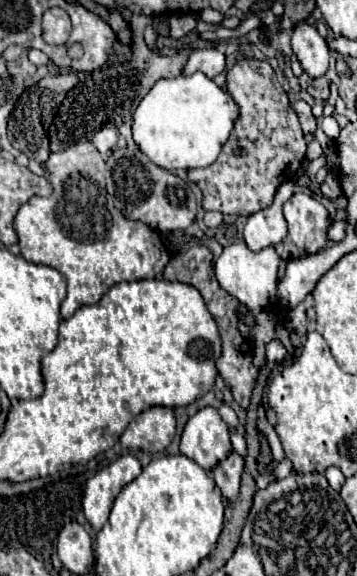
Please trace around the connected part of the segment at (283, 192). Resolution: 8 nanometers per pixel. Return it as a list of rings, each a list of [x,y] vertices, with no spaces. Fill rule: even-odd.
[[[284,182],[276,192],[274,202],[248,218],[248,224],[244,228],[244,240],[250,250],[258,252],[266,246],[276,246],[286,238],[286,220],[282,214],[282,204],[292,196],[292,188],[294,184]]]

